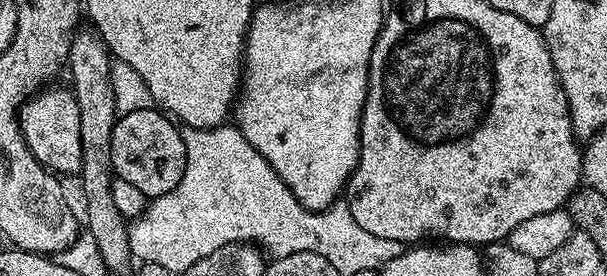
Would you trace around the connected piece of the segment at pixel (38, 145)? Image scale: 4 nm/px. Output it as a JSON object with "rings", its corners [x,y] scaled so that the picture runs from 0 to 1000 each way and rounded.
{"rings":[[[104,315],[66,326],[36,377],[30,406],[31,464],[44,536],[59,583],[99,638],[109,641],[135,623],[137,543],[133,540],[133,402],[127,395],[122,330]]]}

